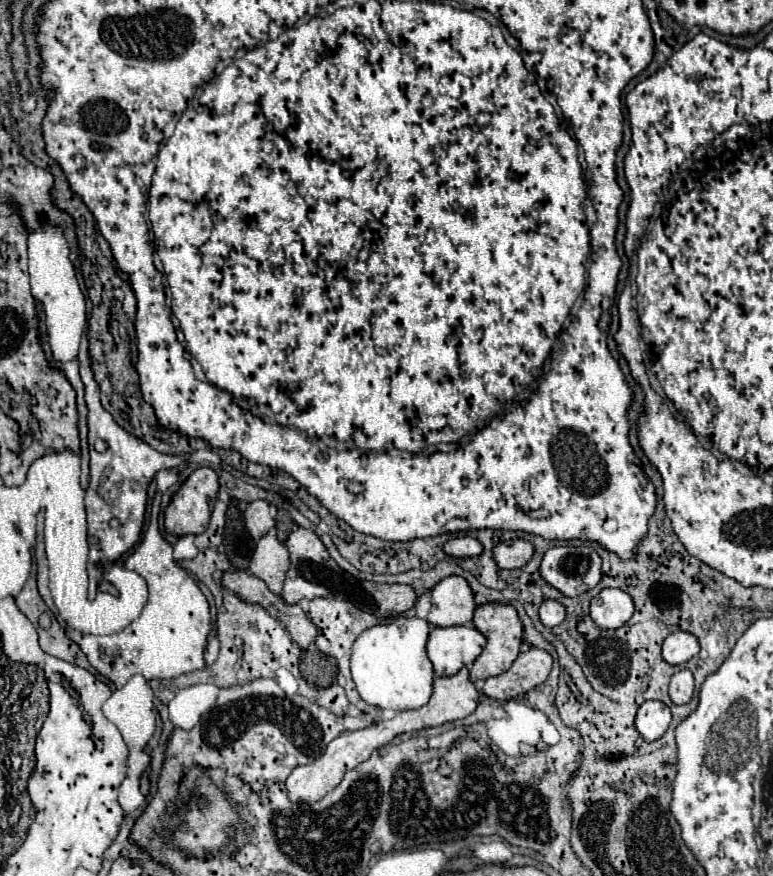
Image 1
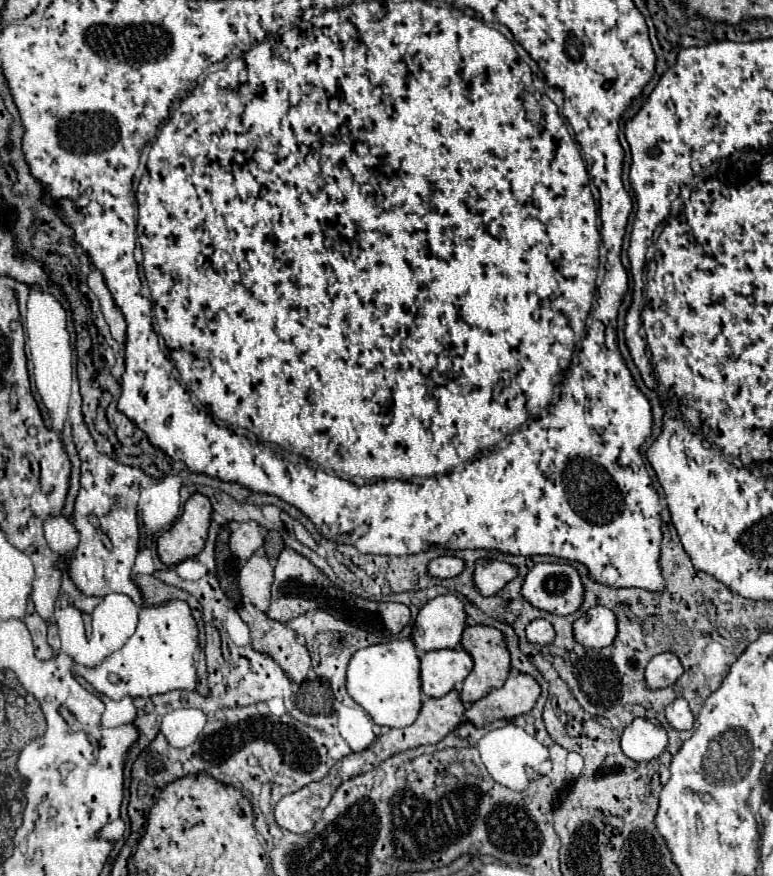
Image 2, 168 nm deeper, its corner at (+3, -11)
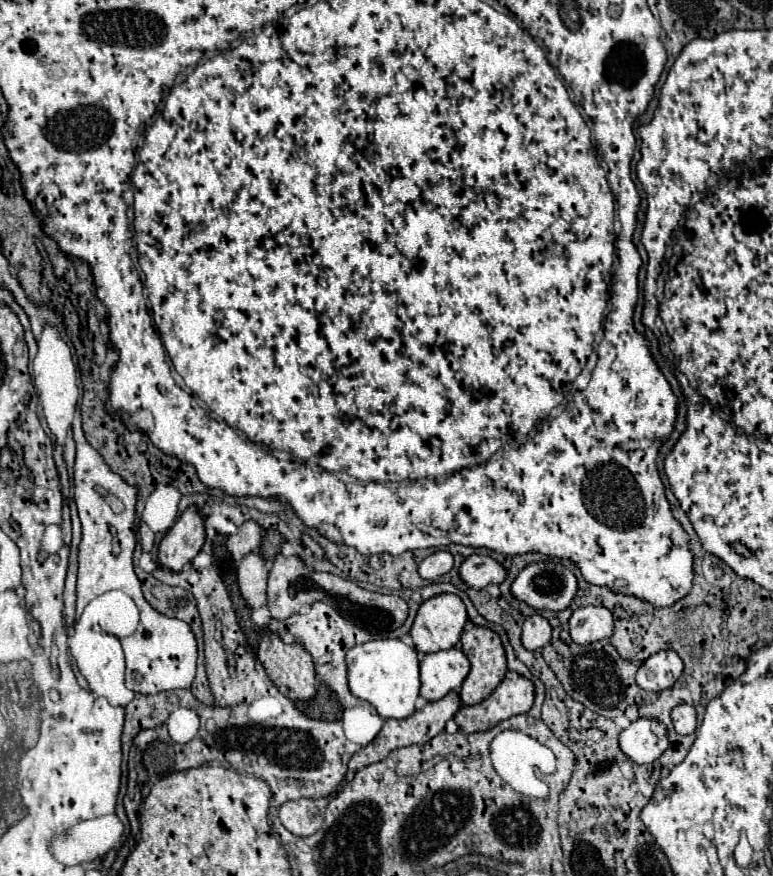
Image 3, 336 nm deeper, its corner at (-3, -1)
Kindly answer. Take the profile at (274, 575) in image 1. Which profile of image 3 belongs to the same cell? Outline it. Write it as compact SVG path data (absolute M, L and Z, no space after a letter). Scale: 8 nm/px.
M251 551L251 555L243 557L237 569L237 583L249 607L267 605L267 577L269 569L259 551Z

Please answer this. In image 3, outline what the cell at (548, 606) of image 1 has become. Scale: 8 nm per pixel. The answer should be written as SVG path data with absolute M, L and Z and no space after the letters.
M533 615L533 617L527 617L523 623L521 641L523 641L525 649L535 651L535 649L545 647L551 641L551 633L553 633L551 623L541 615Z

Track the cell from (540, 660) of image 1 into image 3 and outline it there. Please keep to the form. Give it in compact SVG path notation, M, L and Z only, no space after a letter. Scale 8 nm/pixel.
M509 673L487 699L483 699L477 705L463 705L457 711L455 721L459 729L465 733L487 731L495 723L509 719L511 715L527 713L533 701L535 701L533 683L519 673Z

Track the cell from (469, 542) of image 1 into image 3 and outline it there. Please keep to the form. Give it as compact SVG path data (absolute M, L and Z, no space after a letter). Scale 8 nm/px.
M437 551L437 553L433 553L433 555L429 555L427 559L421 561L419 575L423 579L431 579L433 581L433 579L449 573L453 569L453 563L455 561L453 561L453 555L449 551Z

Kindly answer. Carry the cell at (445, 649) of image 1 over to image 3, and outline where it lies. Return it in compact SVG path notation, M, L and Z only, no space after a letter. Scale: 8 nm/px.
M457 647L427 653L421 661L421 695L427 701L437 701L449 691L457 691L469 669L467 655Z

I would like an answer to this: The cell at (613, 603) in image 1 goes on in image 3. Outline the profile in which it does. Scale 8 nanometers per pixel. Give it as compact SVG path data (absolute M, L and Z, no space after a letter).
M587 605L573 611L569 619L571 639L579 645L589 645L613 635L613 613L603 605Z

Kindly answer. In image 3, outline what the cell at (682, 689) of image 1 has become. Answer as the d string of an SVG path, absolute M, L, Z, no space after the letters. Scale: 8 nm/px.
M687 703L677 705L677 707L671 711L671 719L673 719L675 731L681 733L681 735L693 733L695 727L697 727L697 713L695 713L695 707L693 707L693 705L687 705Z

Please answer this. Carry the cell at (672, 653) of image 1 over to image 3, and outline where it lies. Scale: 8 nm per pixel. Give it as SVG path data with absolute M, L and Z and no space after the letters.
M673 649L651 655L637 671L637 685L645 691L663 691L671 687L683 673L683 661Z

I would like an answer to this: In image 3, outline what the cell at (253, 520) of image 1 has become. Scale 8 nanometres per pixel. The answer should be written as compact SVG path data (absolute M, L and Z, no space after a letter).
M245 521L235 535L227 539L227 549L231 551L235 563L239 563L247 553L257 549L263 539L263 529L255 521Z

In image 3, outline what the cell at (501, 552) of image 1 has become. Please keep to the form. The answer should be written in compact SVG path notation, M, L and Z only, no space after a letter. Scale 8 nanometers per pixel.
M471 555L461 563L459 575L471 589L483 589L491 583L501 585L507 577L507 569L489 555Z

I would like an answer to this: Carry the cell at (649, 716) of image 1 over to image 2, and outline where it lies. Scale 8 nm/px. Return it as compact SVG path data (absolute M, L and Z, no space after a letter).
M635 719L621 735L623 753L637 761L657 759L667 747L667 733L655 719Z

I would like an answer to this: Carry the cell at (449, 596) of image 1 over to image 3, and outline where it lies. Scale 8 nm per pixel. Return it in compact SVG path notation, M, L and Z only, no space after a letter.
M443 593L423 601L409 631L415 649L419 653L435 653L455 647L467 619L465 603L455 593Z

